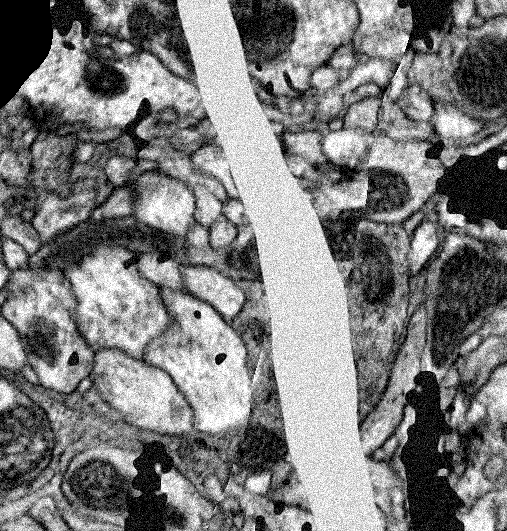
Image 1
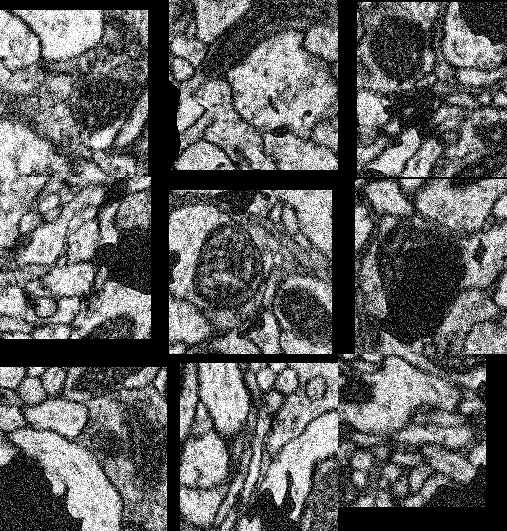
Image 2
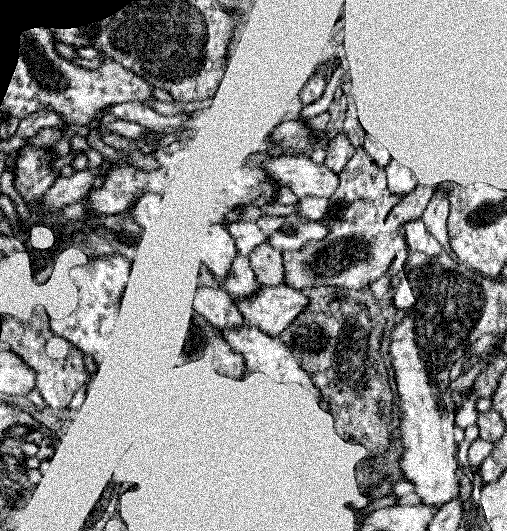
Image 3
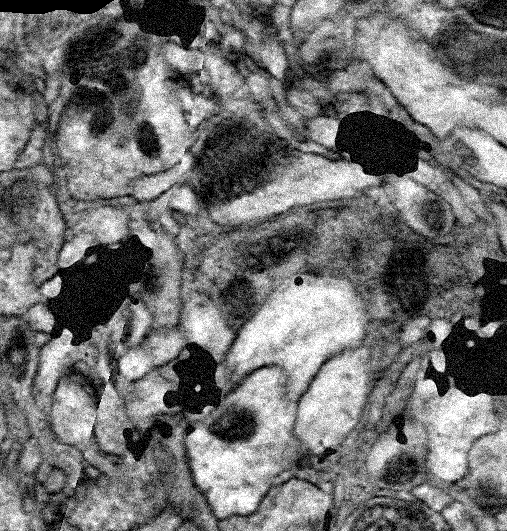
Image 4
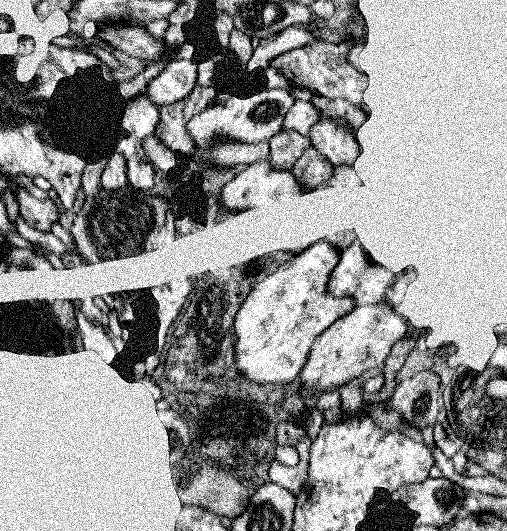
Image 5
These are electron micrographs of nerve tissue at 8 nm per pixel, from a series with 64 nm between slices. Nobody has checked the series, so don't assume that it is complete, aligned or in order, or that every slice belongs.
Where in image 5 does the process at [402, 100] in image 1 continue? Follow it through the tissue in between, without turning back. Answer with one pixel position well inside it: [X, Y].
[177, 82]

